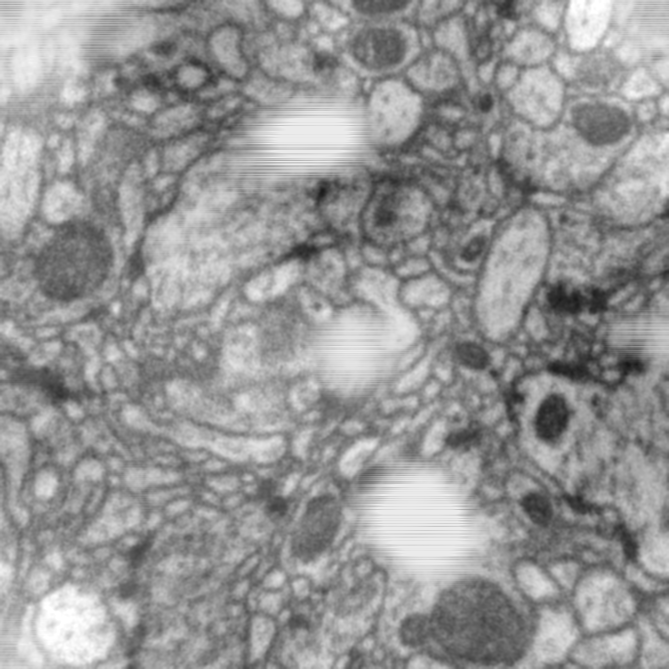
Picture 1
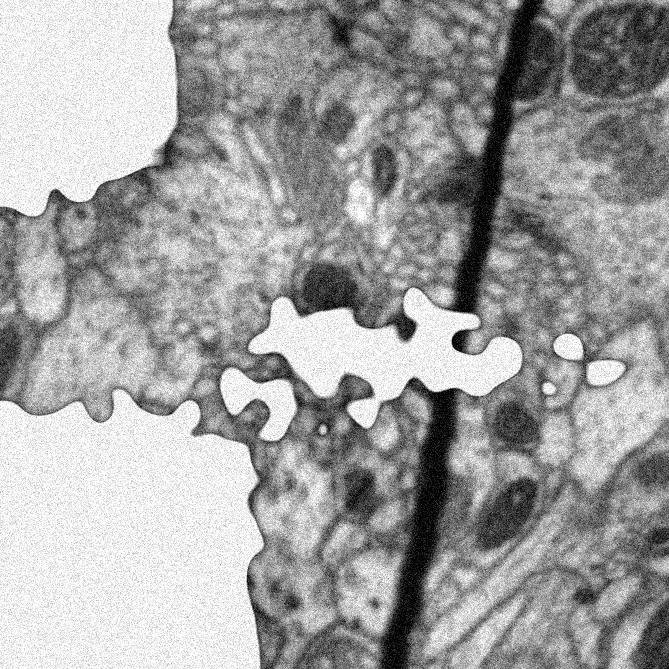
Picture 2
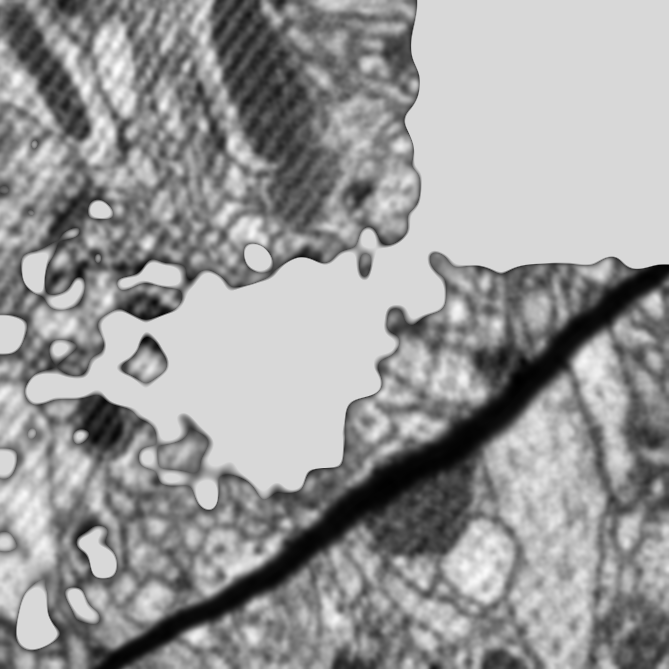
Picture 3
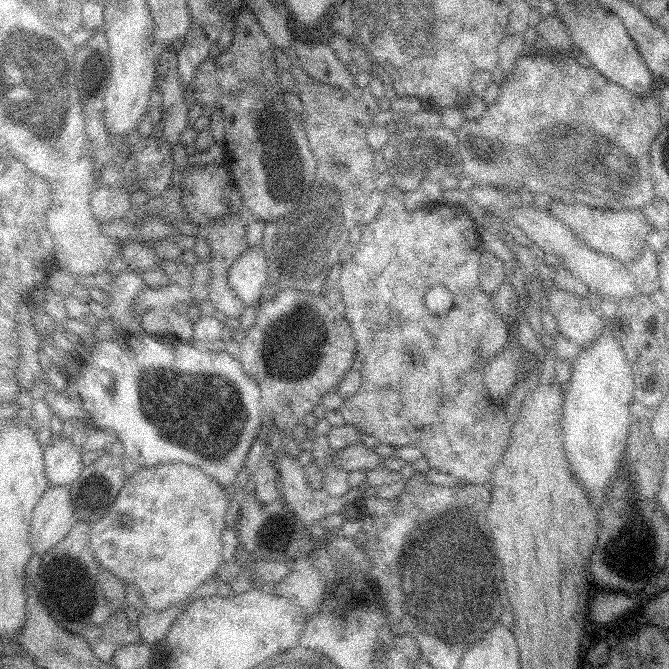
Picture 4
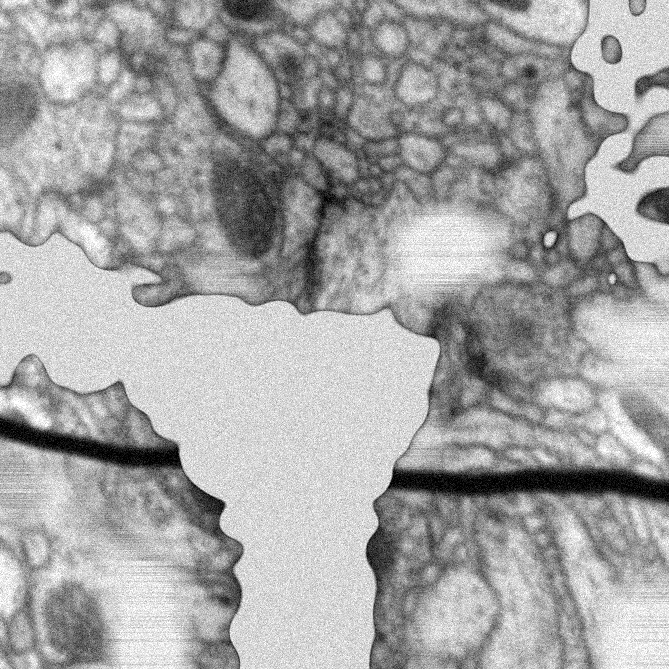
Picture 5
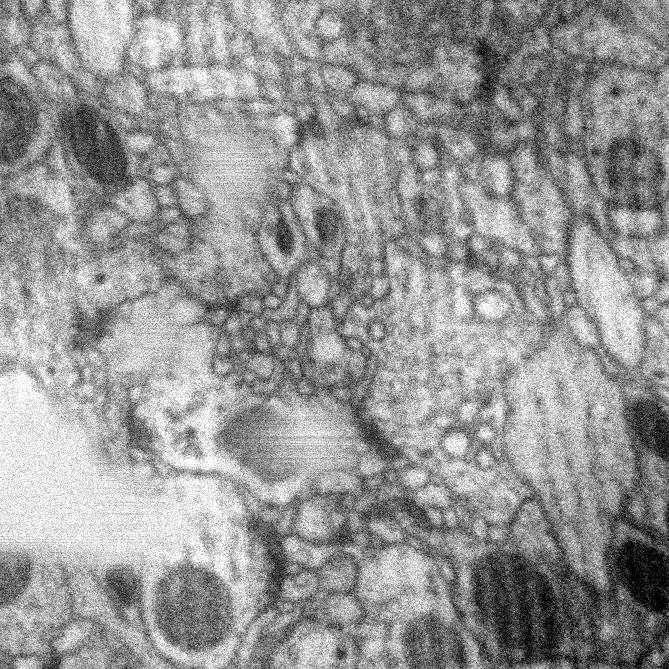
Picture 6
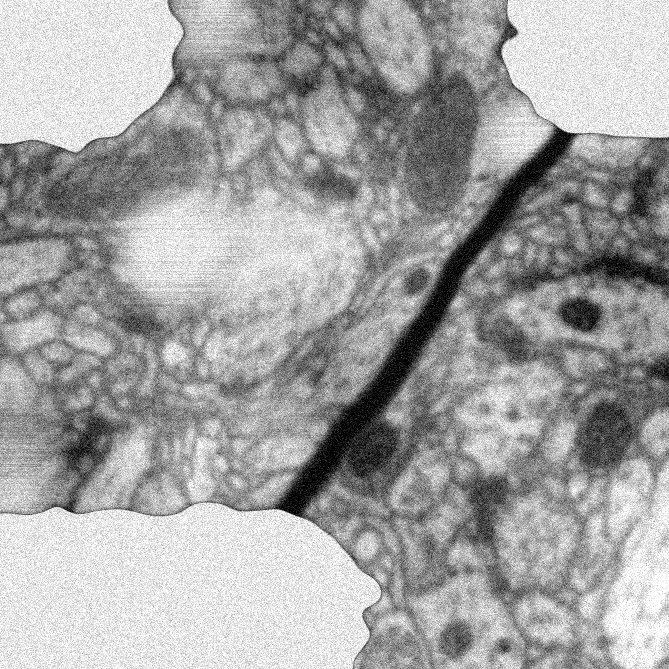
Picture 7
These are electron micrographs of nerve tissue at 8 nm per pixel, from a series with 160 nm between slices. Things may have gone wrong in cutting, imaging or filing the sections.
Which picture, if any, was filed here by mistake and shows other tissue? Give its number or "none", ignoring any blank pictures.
none

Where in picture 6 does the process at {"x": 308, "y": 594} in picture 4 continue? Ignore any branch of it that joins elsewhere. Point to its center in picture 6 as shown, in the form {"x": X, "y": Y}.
{"x": 342, "y": 609}

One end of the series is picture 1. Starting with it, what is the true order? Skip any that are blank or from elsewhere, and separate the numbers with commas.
1, 5, 7, 3, 4, 2, 6

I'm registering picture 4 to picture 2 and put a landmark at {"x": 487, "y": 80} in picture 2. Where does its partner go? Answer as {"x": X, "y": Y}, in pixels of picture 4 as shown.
{"x": 175, "y": 120}

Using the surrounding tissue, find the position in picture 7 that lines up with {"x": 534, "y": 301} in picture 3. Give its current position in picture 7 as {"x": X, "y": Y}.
{"x": 186, "y": 392}

